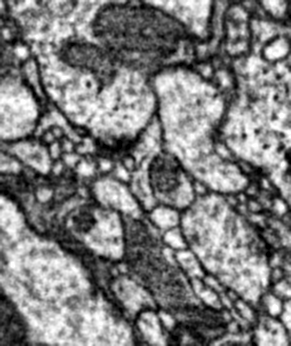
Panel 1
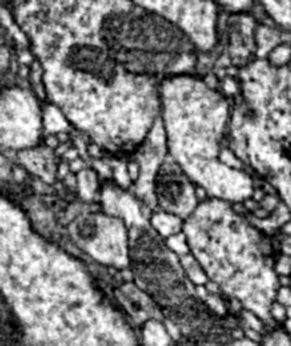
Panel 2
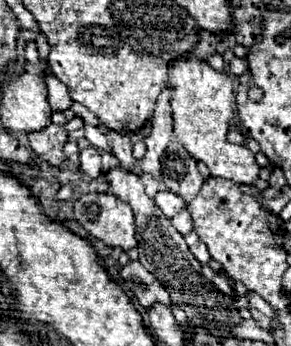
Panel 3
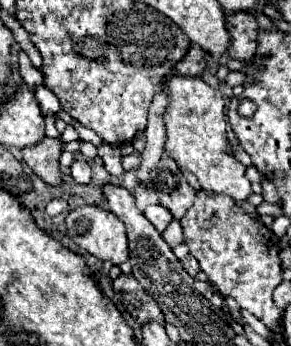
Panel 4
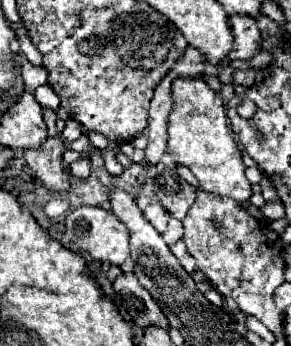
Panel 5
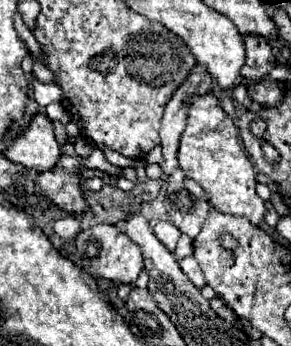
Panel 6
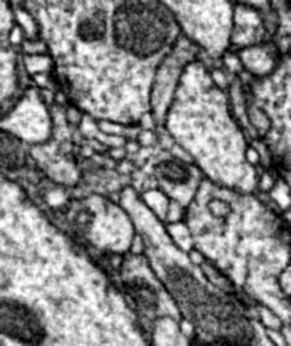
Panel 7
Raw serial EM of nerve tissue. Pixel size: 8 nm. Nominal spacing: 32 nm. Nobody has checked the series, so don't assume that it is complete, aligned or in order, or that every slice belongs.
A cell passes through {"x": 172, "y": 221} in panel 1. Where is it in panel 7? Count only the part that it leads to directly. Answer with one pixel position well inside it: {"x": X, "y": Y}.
{"x": 158, "y": 201}

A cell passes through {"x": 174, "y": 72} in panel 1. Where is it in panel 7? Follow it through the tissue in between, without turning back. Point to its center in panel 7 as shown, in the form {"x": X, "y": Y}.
{"x": 199, "y": 121}

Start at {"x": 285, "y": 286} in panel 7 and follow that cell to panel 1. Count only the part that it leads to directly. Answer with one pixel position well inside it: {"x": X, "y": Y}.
{"x": 282, "y": 289}

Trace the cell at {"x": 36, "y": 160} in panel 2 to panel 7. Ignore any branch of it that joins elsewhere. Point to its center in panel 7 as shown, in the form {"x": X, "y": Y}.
{"x": 56, "y": 159}

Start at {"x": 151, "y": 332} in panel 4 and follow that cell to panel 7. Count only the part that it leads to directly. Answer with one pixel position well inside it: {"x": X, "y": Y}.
{"x": 168, "y": 340}

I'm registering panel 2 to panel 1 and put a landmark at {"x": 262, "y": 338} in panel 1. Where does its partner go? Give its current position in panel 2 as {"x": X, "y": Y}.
{"x": 266, "y": 344}

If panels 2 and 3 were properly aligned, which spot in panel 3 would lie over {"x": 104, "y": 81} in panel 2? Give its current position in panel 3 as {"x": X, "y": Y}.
{"x": 109, "y": 61}

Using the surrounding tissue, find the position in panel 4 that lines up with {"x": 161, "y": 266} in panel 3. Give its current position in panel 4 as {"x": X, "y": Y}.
{"x": 152, "y": 280}

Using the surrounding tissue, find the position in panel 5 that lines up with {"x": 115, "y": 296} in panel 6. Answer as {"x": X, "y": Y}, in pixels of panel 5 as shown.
{"x": 103, "y": 278}

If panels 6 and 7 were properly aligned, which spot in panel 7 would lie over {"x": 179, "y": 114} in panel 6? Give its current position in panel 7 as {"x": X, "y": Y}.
{"x": 167, "y": 82}

